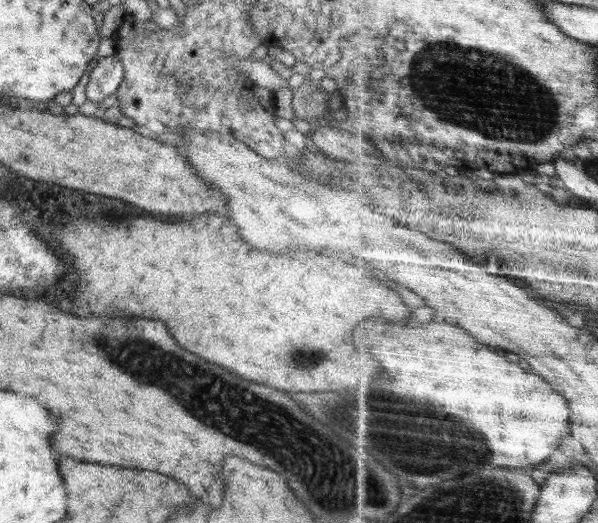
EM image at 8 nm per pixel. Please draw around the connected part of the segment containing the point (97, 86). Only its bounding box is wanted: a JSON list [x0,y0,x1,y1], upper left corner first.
[85,54,123,103]

